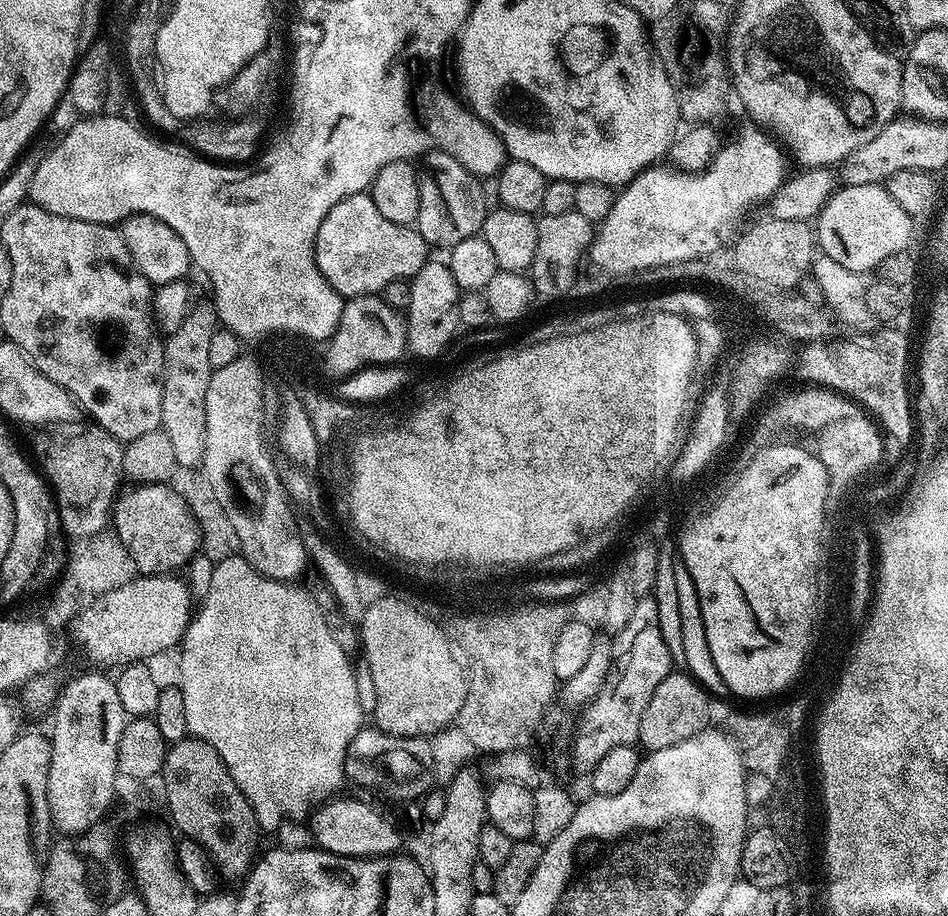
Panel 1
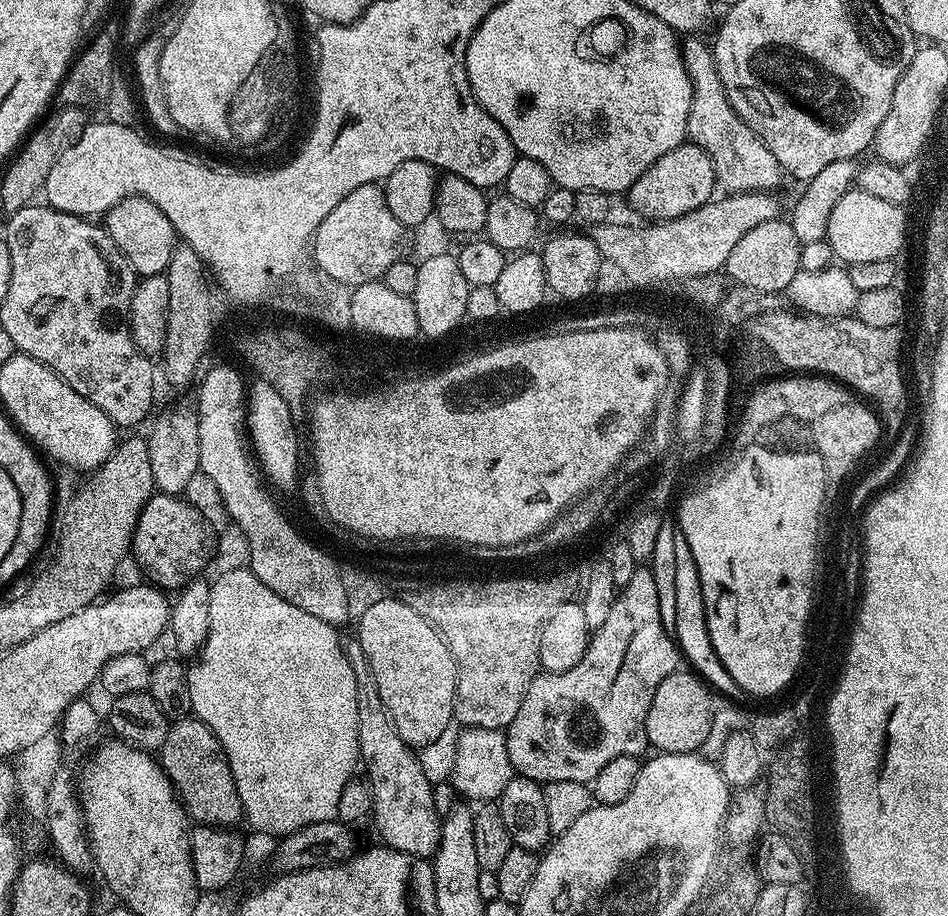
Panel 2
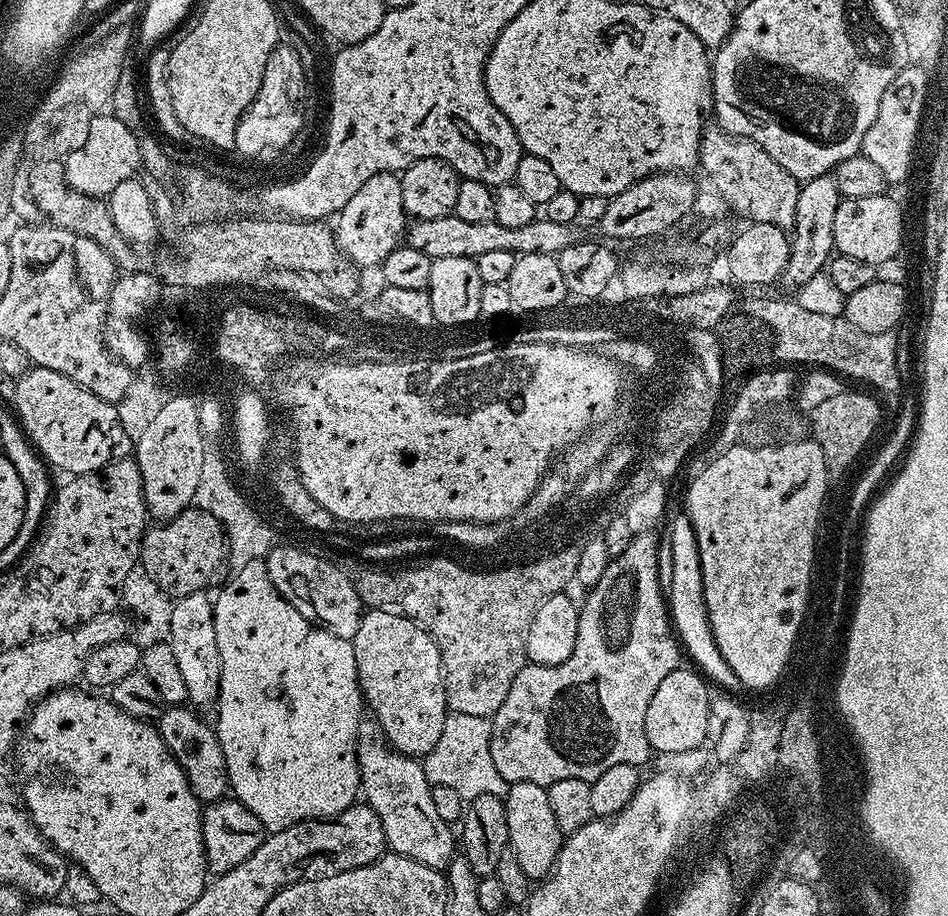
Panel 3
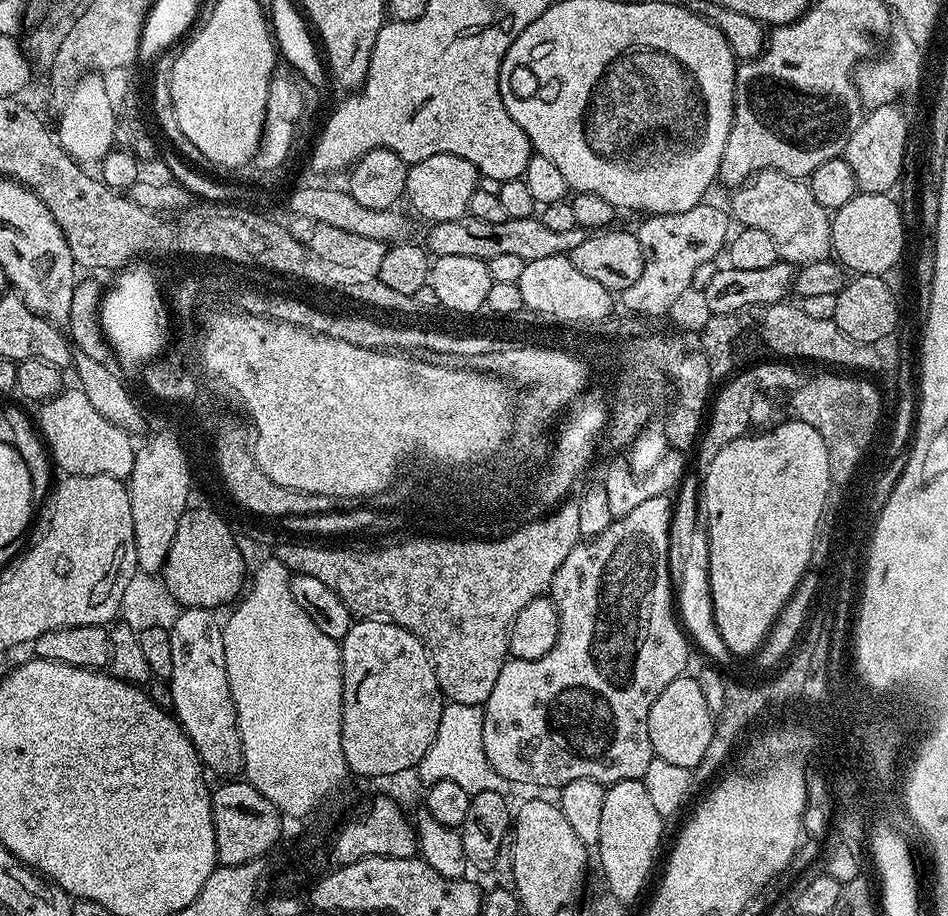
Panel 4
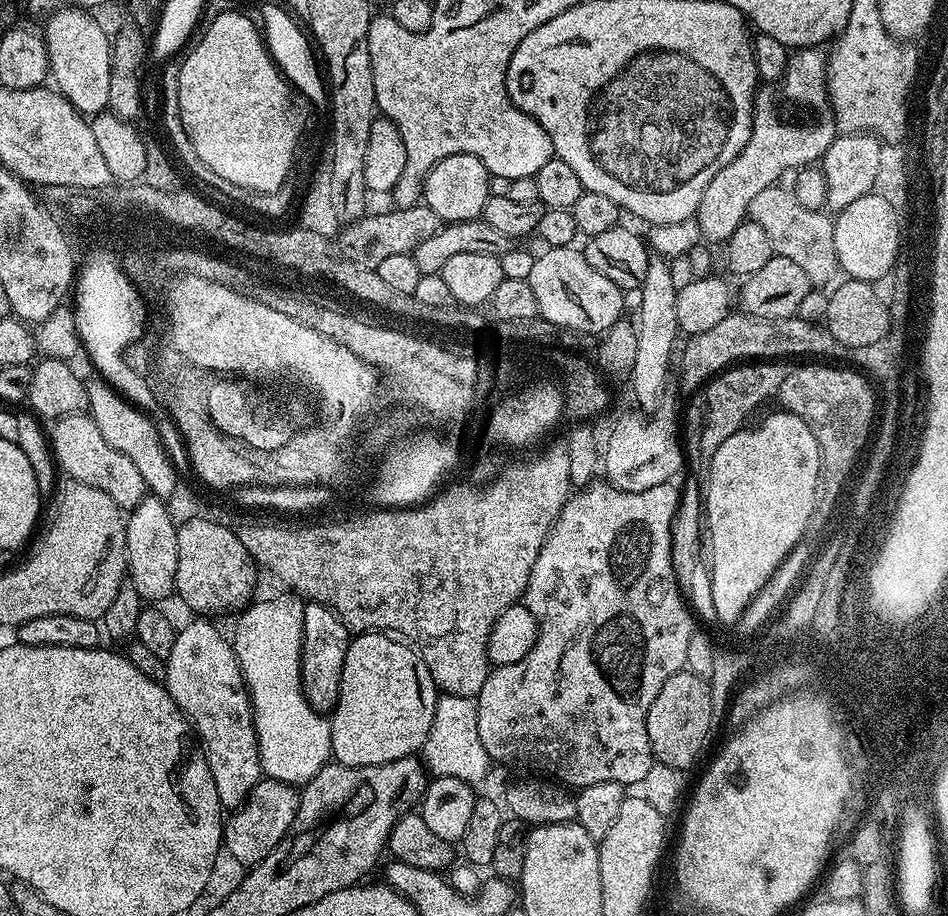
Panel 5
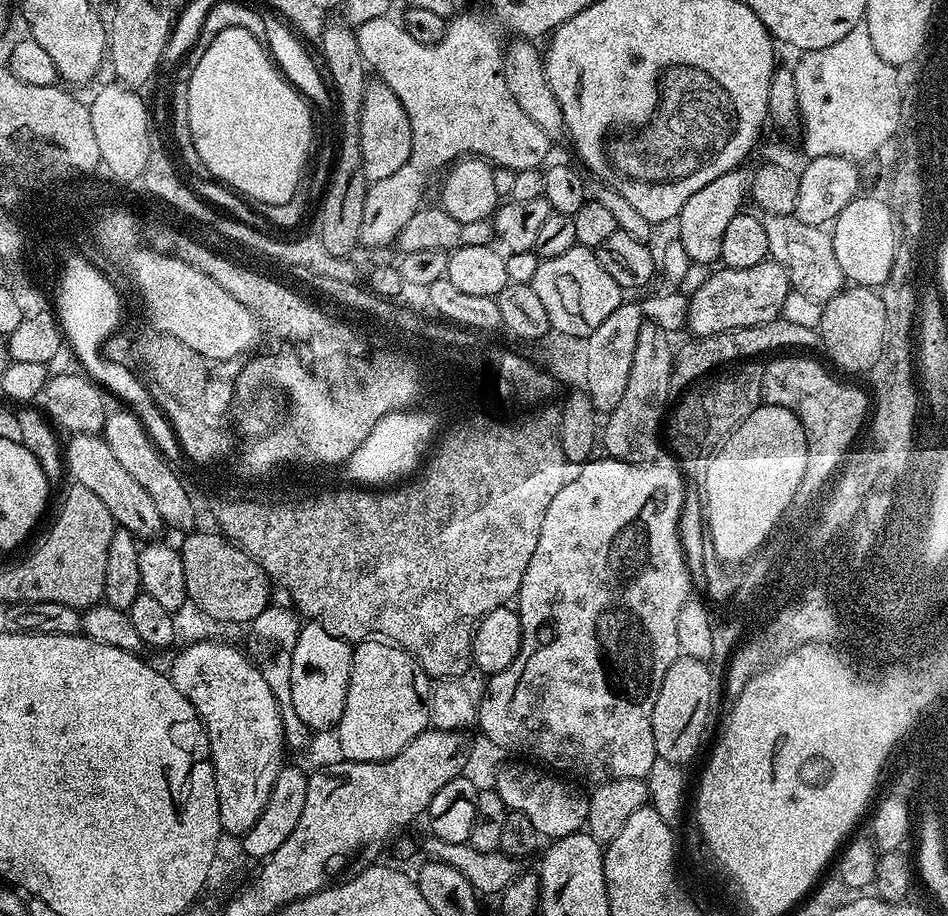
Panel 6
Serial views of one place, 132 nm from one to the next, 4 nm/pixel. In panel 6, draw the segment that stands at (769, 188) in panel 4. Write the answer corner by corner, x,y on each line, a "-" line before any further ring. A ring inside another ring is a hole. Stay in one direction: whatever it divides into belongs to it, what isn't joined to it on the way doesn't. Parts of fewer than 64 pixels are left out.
765,215
763,221
766,226
769,257
775,260
778,266
782,266
782,270
786,270
791,291
806,294
806,298
814,298
814,302
823,305
844,291
846,281
842,266
838,266
832,234
827,227
807,224
796,219
795,215

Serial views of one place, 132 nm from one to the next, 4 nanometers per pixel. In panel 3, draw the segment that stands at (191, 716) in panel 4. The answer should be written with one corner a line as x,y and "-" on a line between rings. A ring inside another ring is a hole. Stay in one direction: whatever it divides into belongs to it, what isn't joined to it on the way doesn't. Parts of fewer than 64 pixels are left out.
207,591
179,597
168,616
167,643
172,645
174,658
186,682
188,704
193,709
211,709
220,693
220,655
218,638
214,638
214,600

